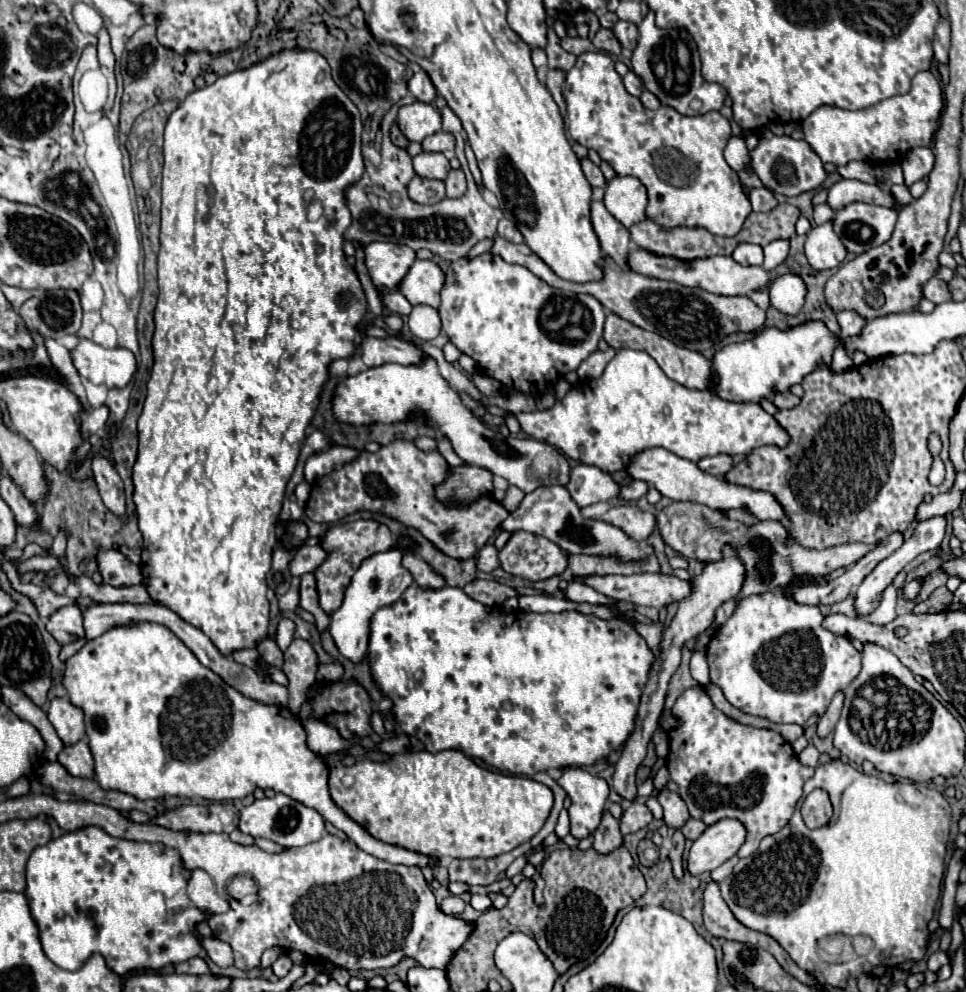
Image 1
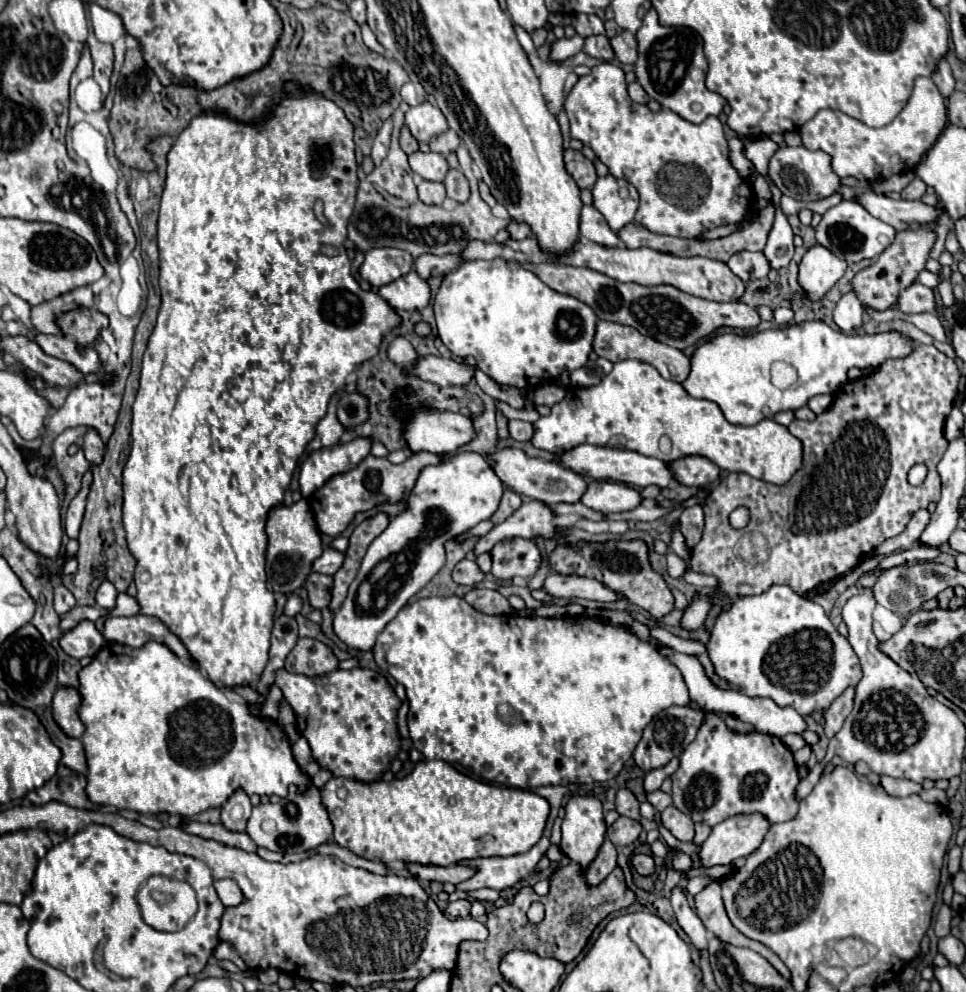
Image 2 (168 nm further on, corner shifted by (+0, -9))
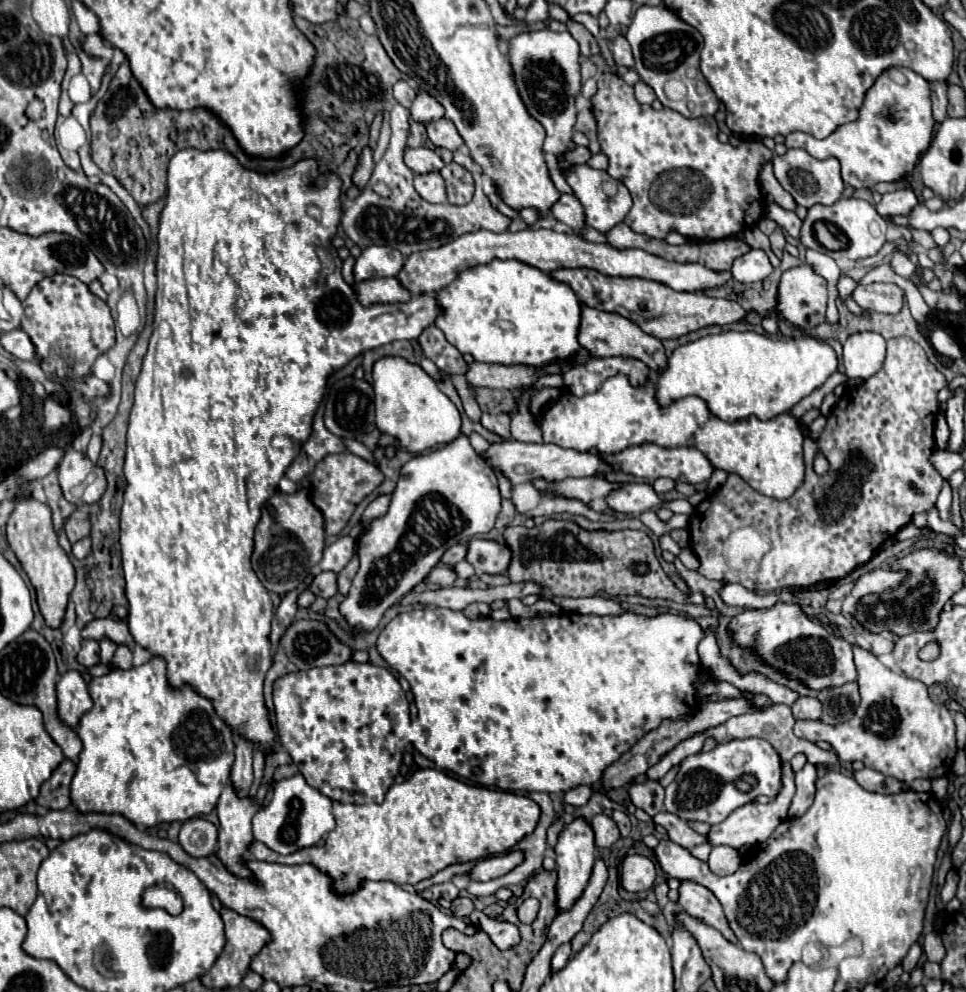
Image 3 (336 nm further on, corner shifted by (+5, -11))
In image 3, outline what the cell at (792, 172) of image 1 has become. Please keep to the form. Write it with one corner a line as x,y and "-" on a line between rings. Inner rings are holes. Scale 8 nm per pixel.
789,149
785,155
773,155
773,173
781,187
793,195
795,203
801,207
813,207
817,203
821,205
833,205
841,199
843,193
843,179
839,175
839,161
829,159
815,159
803,149

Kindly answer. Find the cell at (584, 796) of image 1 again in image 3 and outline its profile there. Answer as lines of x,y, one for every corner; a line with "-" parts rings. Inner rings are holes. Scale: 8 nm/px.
577,817
571,823
567,823
563,827
563,831
559,833
557,845
555,845
555,855
557,855
557,873
559,873
559,881
557,881
557,907
559,911
569,909
575,899
583,893
589,877
591,877
591,869
595,863
595,835
591,825
583,819

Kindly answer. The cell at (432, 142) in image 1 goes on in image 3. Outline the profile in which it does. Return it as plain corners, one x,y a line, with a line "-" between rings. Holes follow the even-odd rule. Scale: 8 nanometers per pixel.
439,119
439,121
429,123
427,125
427,135
429,135
429,141
435,147
445,147
449,151
455,151
455,149
459,149
459,145
463,145
463,139
457,133
455,125
447,119

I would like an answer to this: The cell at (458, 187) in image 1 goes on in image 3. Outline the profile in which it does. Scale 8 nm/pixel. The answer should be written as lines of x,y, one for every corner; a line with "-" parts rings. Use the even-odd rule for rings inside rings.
449,163
441,169
447,187
447,199
453,205
465,205
473,197
473,177
457,163

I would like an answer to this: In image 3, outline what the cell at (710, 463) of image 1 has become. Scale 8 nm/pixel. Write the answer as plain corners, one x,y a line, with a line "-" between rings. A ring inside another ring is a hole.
645,443
645,445
635,445
635,447
629,447
621,453
615,453
615,455
603,455
605,461
613,463
615,467
619,467
623,473
629,473
629,475
635,475
635,477
641,477
645,481
655,481
659,477
669,477
677,483
689,483
689,485
697,485
697,483
703,483
711,477
711,473
715,471
711,467
711,463
707,461
707,457
695,449
695,447
675,447
675,449
663,449
663,447
657,447
653,443

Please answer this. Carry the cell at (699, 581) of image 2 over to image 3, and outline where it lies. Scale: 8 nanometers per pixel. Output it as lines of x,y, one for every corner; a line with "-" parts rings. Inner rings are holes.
725,583
719,589
719,597
729,607
771,607
771,603
777,601
777,597
797,601
797,603
807,607
807,601
795,599
789,591
777,591
777,593
771,593
771,595
761,595
761,593
747,591
743,585
737,585
737,583

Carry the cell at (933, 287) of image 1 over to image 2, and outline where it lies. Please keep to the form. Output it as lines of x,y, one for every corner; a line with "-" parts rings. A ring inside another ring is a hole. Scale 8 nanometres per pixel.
912,283
904,291
900,291
898,301
892,305
892,309
898,309
898,311
902,311
906,315
934,311
934,307
936,307
934,291
930,287
920,285
920,283

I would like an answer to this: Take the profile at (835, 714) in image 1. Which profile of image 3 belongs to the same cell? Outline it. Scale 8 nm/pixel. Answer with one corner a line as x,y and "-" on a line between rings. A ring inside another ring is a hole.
845,683
841,687
829,689
827,699
823,701
823,715
821,721
829,725
837,725
847,721
859,705
859,691
857,683

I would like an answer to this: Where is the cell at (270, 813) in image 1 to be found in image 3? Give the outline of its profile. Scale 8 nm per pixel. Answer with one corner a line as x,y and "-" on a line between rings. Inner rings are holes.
303,775
281,779
273,791
273,801
267,807
261,807
253,817
255,841
265,843
269,849
281,855
291,855
319,843
335,827
335,819
331,815
331,799
319,793
315,787
307,785

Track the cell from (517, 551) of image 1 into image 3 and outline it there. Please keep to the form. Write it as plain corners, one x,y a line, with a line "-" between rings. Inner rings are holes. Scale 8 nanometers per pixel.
487,539
469,541
467,561
475,567
477,573
485,573
485,575
505,573
509,569
511,557
513,553
507,543
497,543
497,541
487,541

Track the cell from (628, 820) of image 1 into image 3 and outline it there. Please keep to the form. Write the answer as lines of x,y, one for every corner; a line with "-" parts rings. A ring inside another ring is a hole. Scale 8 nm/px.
597,815
597,817
593,817
591,827
595,831
595,845
597,847
613,847
621,839
619,827
615,825
615,821
611,817

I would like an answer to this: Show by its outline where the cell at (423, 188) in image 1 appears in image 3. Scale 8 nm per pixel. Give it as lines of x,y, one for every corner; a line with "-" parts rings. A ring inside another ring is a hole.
427,173
415,177
415,191
429,203
445,203
445,183
439,173

